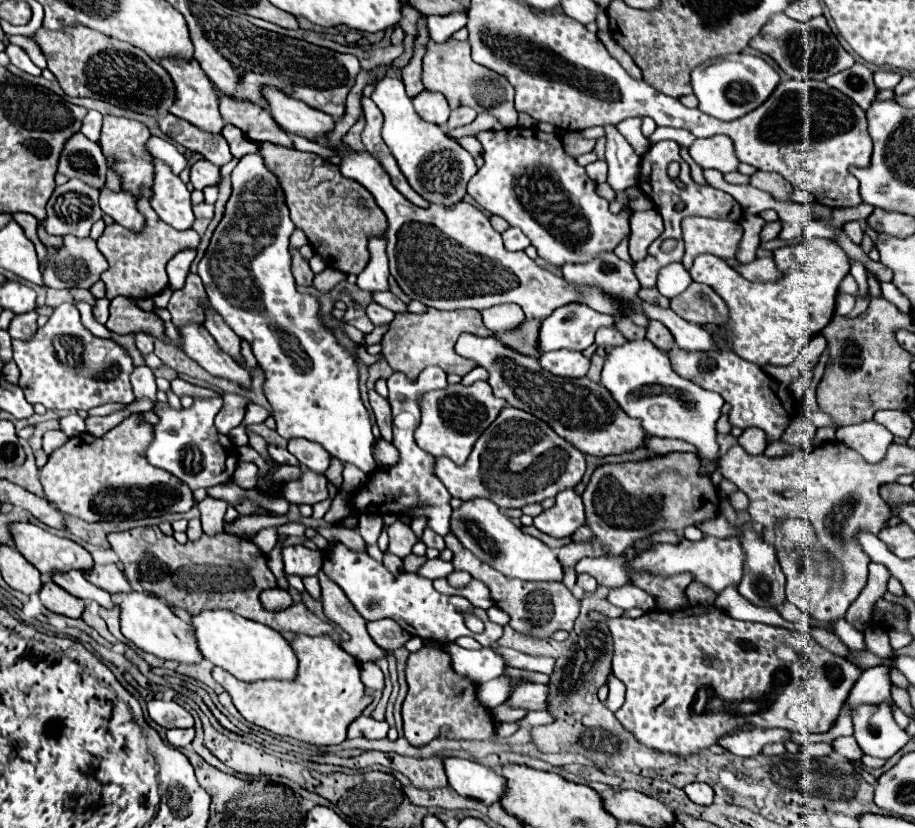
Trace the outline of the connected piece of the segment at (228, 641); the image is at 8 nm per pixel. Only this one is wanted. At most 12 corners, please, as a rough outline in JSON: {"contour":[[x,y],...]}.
{"contour":[[229,610],[191,616],[203,658],[243,682],[293,680],[289,642]]}

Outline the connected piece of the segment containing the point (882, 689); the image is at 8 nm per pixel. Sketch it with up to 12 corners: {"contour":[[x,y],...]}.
{"contour":[[889,664],[869,668],[855,682],[847,704],[891,700]]}

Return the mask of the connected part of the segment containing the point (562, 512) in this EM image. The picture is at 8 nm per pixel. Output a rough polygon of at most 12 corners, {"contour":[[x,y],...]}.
{"contour":[[559,492],[553,508],[535,518],[535,528],[569,538],[585,524],[583,500]]}

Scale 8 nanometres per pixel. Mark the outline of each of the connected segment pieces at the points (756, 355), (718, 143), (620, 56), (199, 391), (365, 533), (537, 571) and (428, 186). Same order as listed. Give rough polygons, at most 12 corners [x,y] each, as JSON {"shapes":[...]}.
{"shapes":[[[811,238],[773,250],[750,284],[697,256],[693,282],[725,300],[729,348],[791,364],[831,322],[847,254]],[[727,136],[697,138],[689,148],[701,168],[733,172],[739,160]],[[597,32],[597,38],[609,54],[633,76],[641,78],[641,70],[631,56],[611,38]],[[175,378],[171,390],[177,396],[215,396],[213,390]],[[359,516],[357,530],[367,544],[377,544],[383,530],[379,516]],[[465,500],[451,532],[509,578],[563,580],[557,554],[491,500]],[[399,78],[377,80],[383,142],[411,188],[451,206],[473,156],[415,112]]]}

